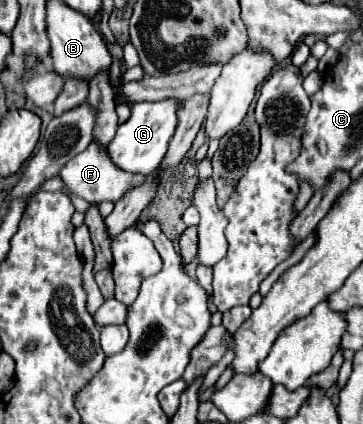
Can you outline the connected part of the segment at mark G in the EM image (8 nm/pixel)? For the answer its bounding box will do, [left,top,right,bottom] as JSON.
[110,98,180,174]

